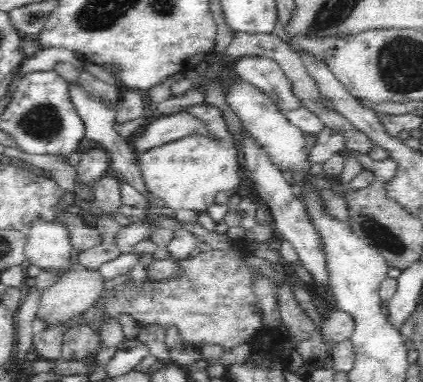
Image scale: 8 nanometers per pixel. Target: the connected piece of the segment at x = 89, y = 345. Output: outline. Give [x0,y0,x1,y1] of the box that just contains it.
[61,325,103,361]

